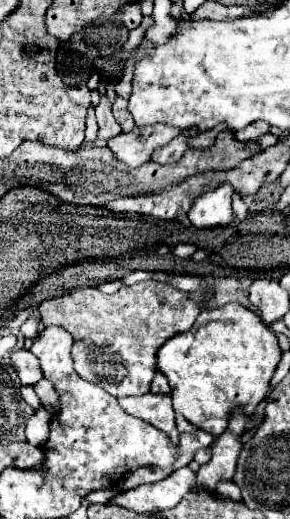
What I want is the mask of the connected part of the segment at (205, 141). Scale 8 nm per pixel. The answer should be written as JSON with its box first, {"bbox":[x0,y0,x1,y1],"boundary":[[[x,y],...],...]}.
{"bbox":[190,126,230,148],"boundary":[[[216,126],[214,130],[210,130],[210,132],[202,134],[200,138],[198,138],[198,136],[196,136],[196,138],[192,138],[192,140],[190,140],[190,146],[194,146],[194,148],[208,148],[208,146],[212,146],[214,136],[216,136],[218,132],[222,132],[222,130],[230,130],[230,128],[228,128],[228,126]]]}

